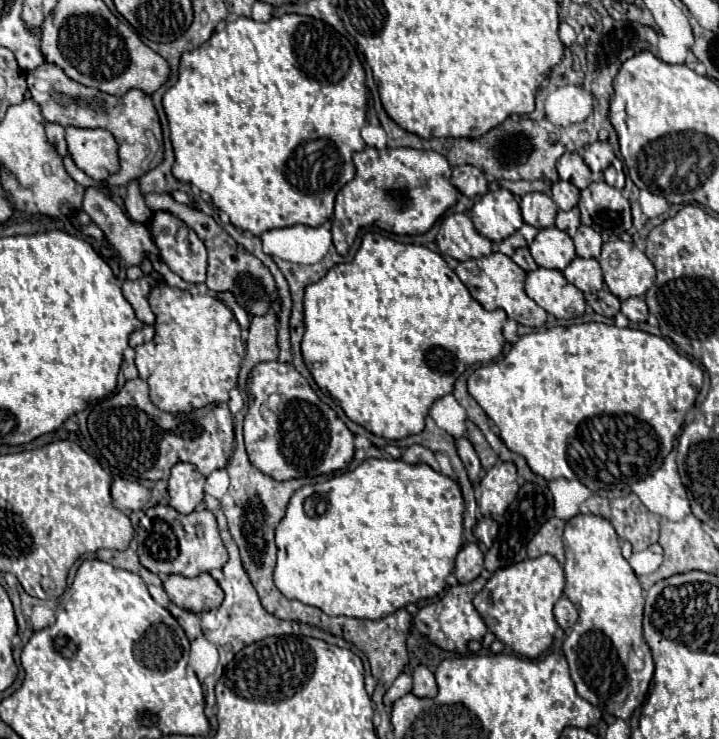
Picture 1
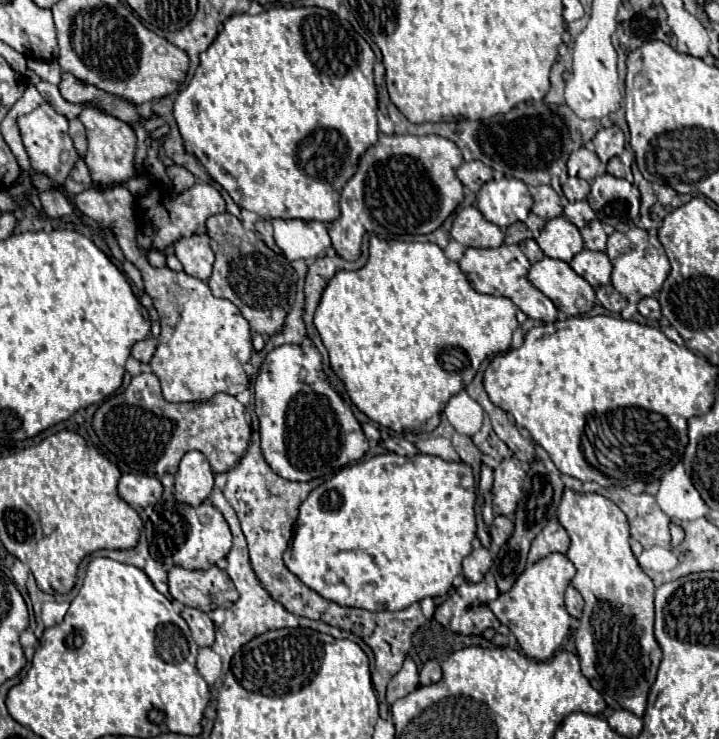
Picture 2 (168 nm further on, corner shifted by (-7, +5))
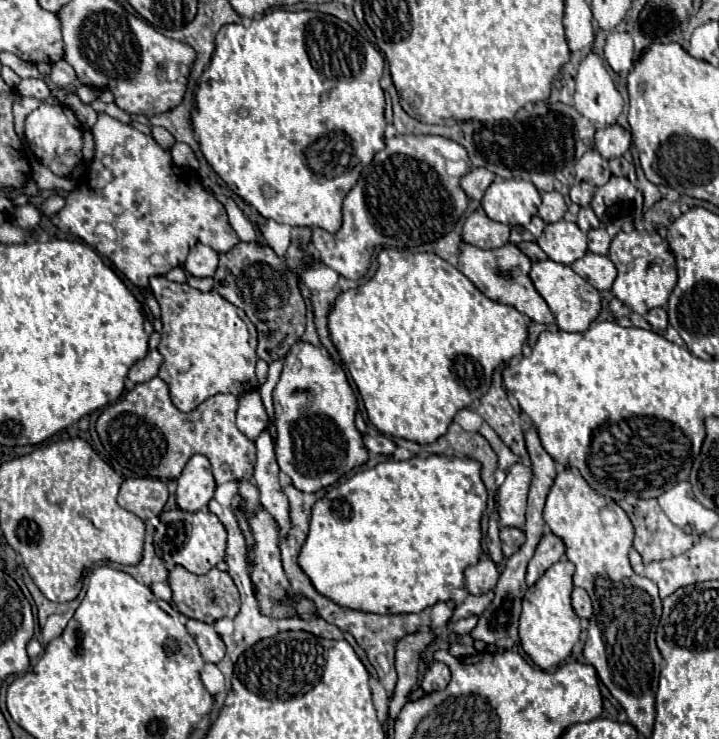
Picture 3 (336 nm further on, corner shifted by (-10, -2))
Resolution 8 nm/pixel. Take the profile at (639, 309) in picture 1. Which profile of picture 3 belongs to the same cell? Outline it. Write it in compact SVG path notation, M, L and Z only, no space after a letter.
M653 308L651 312L645 314L645 320L651 324L651 328L659 334L663 334L667 330L667 312L665 308Z

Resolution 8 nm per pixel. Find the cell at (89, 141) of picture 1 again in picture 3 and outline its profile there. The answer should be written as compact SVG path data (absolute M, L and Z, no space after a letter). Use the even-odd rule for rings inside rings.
M99 114L97 124L93 126L93 136L95 158L89 168L89 182L65 196L65 206L51 218L51 222L59 230L81 238L99 254L107 256L113 262L113 266L129 278L133 286L149 290L151 276L165 276L171 268L183 266L187 252L195 242L207 244L219 254L229 252L239 242L239 236L227 220L225 206L203 188L195 171L189 174L189 170L175 166L171 160L171 152L161 148L153 140L153 136L143 134L133 126L121 124L119 120L107 114ZM117 144L123 144L127 148L131 156L129 160L113 162L111 152Z

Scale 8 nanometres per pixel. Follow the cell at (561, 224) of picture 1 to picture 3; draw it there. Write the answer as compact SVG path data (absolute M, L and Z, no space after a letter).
M585 206L585 208L581 208L581 210L579 210L577 226L579 226L585 234L587 234L591 228L599 228L599 220L597 220L595 212L593 212L589 206Z

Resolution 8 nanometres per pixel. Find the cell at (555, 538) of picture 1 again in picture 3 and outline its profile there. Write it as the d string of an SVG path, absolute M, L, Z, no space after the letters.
M545 534L527 566L527 586L533 586L549 566L565 558L565 544L555 534Z

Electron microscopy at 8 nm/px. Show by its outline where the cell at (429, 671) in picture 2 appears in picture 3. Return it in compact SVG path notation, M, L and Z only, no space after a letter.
M433 662L431 668L425 672L425 676L421 680L421 688L429 694L429 692L435 692L435 690L447 688L449 680L451 680L449 666L443 664L443 662Z

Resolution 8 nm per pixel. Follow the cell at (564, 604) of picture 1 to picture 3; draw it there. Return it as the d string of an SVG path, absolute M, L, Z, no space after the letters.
M577 586L573 588L573 608L575 608L579 618L589 618L591 616L591 612L593 612L591 598L583 588L577 588Z

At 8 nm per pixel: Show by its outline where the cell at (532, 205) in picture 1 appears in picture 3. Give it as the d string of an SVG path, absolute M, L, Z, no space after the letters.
M545 192L543 194L543 204L539 206L539 216L547 224L561 220L565 212L567 212L567 204L559 192Z

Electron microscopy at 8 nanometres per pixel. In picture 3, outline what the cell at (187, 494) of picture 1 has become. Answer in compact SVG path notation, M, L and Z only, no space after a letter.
M193 456L177 478L177 504L181 510L197 512L209 504L215 492L215 480L211 476L211 464L205 456Z

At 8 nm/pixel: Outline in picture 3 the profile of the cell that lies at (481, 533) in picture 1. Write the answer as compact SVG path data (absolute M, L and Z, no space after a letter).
M501 528L501 542L503 542L503 554L505 558L509 558L525 544L525 534L519 528Z

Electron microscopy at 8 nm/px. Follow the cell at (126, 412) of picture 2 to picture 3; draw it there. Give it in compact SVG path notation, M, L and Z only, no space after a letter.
M155 376L149 382L137 384L133 390L129 390L119 402L107 406L99 420L97 420L97 434L105 446L105 450L123 466L129 468L137 476L149 476L149 478L161 478L161 480L175 480L179 478L183 466L187 460L195 454L203 454L209 458L211 468L213 468L213 478L215 482L235 482L235 480L245 480L253 478L255 470L255 444L247 440L235 426L235 408L239 400L233 394L215 394L207 398L203 404L199 404L195 410L189 414L177 410L169 398L169 388L167 384Z

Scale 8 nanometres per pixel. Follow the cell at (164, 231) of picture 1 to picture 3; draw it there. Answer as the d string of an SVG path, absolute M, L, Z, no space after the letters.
M197 244L191 248L185 262L185 272L203 278L203 276L213 276L215 268L217 268L217 252L211 246Z

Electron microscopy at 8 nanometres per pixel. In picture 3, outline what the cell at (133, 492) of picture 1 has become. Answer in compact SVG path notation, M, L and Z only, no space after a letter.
M125 478L117 502L121 508L147 518L147 510L159 514L167 502L167 484L159 478Z

